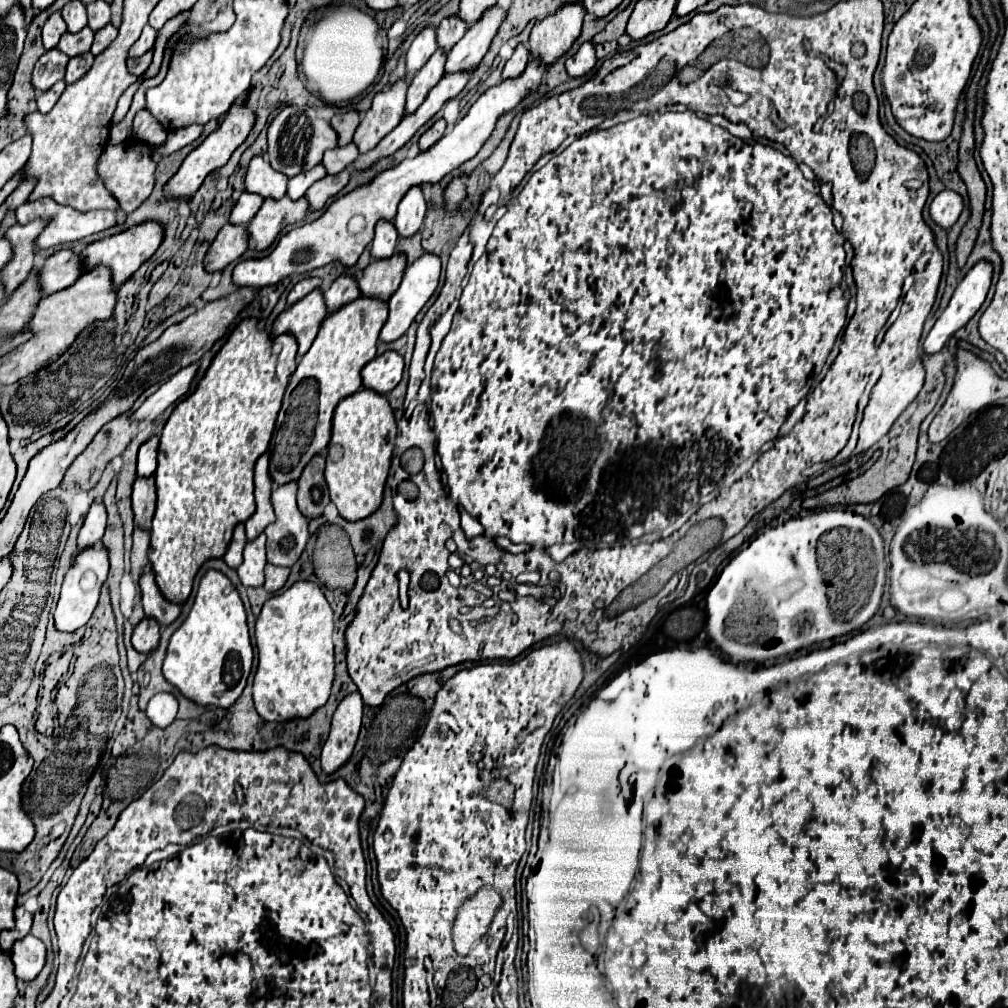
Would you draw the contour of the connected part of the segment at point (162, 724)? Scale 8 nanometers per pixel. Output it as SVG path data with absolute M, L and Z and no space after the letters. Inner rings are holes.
M159 692L149 700L145 712L157 728L167 728L177 716L177 708L179 702L173 692Z

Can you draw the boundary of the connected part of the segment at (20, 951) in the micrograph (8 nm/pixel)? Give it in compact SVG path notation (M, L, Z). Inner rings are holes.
M29 934L13 944L11 958L15 964L15 976L29 982L41 972L45 964L45 944Z

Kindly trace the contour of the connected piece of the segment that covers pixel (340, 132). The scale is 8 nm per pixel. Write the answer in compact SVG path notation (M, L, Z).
M347 110L347 112L335 114L331 118L331 126L337 130L337 136L339 136L339 146L345 146L353 140L359 120L361 120L361 114L357 110Z

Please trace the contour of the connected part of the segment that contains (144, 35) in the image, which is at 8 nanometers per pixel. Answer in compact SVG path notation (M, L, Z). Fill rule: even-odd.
M147 24L147 26L143 28L139 40L129 48L129 58L139 58L139 56L143 56L143 54L153 46L155 36L157 36L157 32L153 32L153 28L149 28L149 24Z

